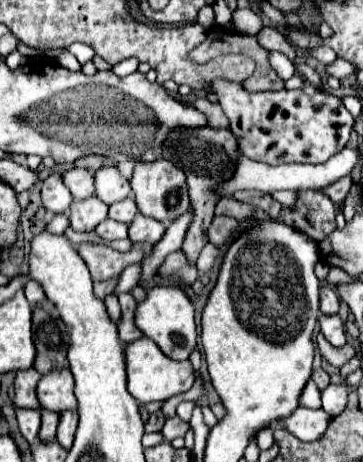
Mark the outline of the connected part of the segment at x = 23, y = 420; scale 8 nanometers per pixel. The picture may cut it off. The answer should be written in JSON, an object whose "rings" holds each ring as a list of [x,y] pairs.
{"rings":[[[16,410],[20,434],[30,442],[38,442],[38,430],[40,430],[40,410]]]}

